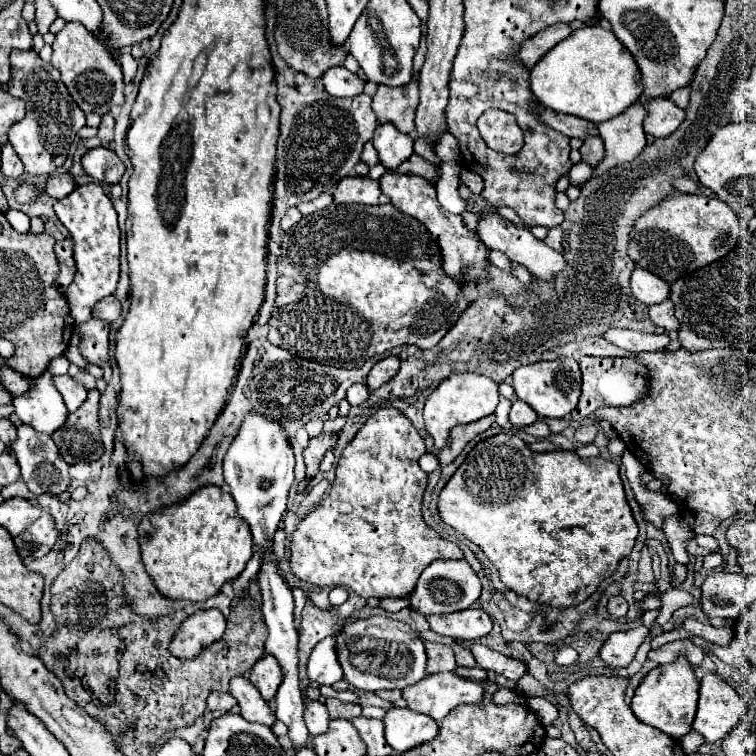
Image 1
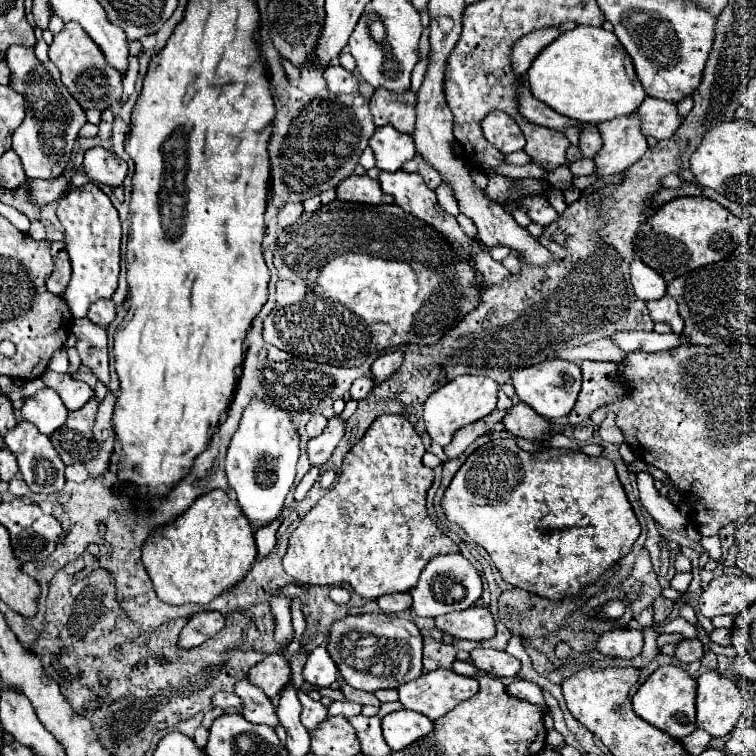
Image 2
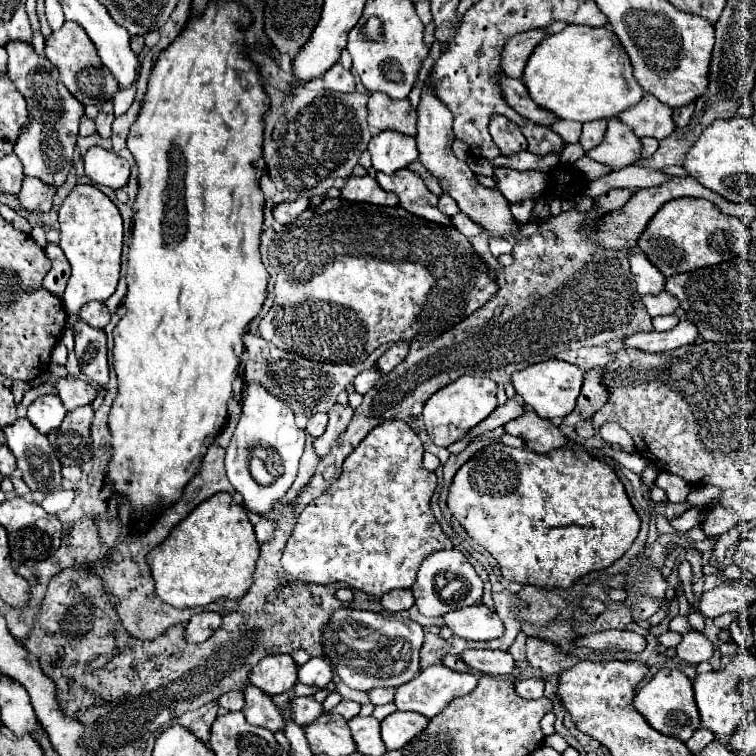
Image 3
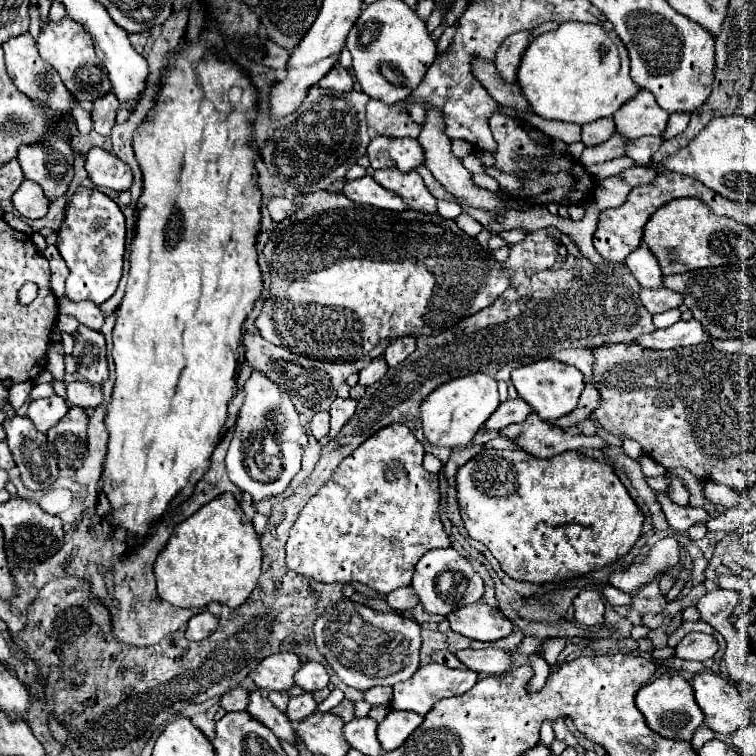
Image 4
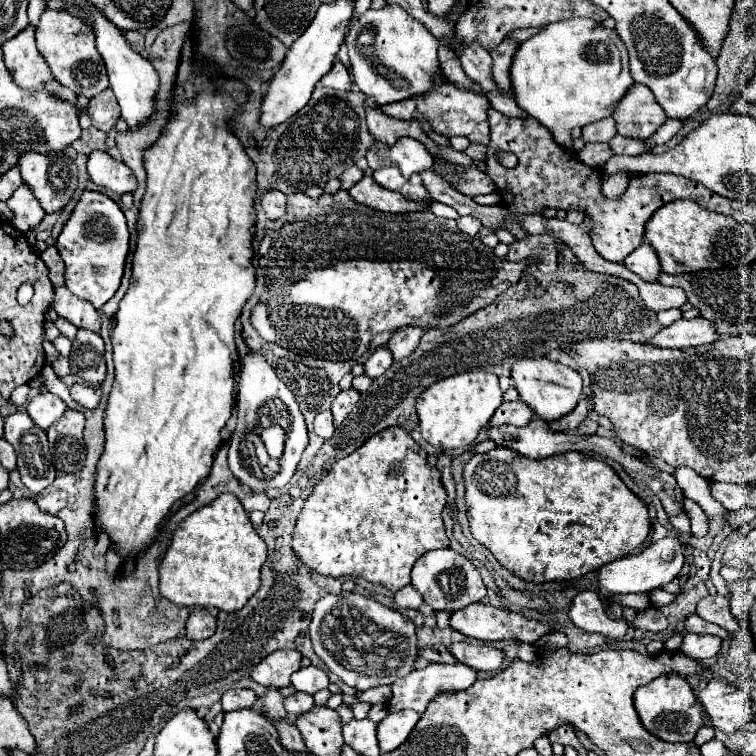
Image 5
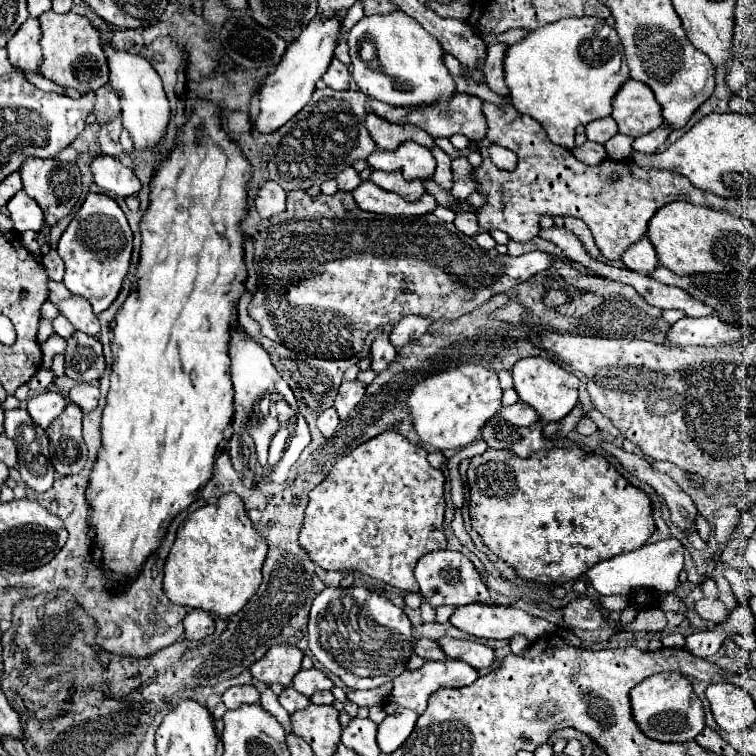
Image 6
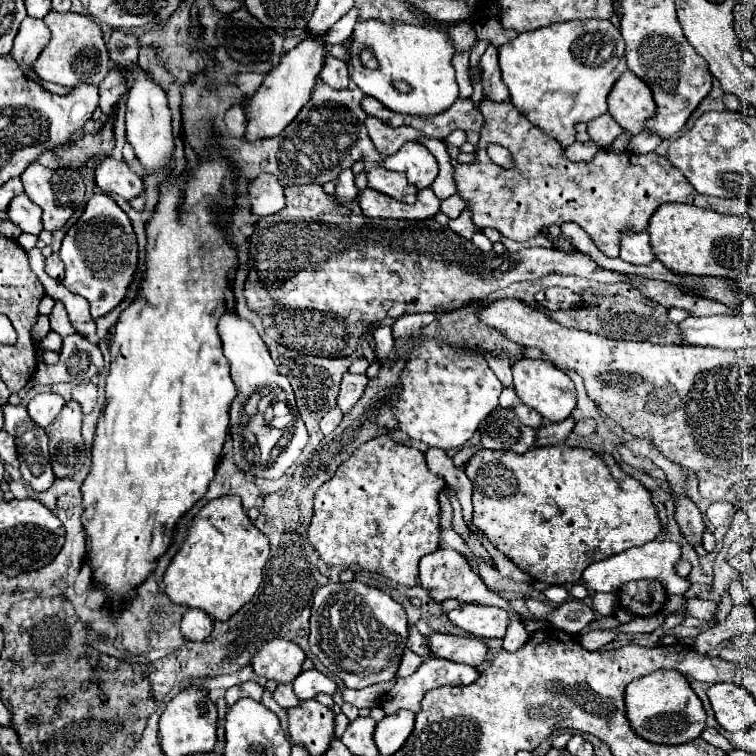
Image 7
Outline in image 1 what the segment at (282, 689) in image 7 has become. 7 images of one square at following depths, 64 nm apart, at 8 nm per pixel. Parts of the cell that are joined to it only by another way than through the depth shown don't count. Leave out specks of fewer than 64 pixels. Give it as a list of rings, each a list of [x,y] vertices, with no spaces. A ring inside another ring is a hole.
[[[308,702],[306,710],[304,710],[304,720],[306,720],[306,728],[312,736],[326,732],[330,716],[328,716],[328,708],[320,702]]]

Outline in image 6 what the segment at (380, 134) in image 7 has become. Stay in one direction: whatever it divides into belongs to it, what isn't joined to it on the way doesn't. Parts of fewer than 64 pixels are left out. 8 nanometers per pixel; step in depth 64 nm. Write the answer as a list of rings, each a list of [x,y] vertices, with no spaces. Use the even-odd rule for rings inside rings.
[[[372,112],[366,116],[366,128],[368,128],[372,140],[376,142],[376,146],[384,148],[384,150],[394,150],[404,140],[414,140],[430,150],[436,146],[432,136],[428,132],[416,128],[414,124],[392,124]]]

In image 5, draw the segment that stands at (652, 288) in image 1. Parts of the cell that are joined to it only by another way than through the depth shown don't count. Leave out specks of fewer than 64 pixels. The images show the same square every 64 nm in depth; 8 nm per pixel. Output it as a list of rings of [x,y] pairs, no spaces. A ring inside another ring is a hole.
[[[640,244],[632,254],[626,256],[624,264],[626,264],[628,270],[638,274],[646,282],[656,282],[658,280],[660,262],[658,262],[658,256],[656,256],[656,252],[650,244]]]

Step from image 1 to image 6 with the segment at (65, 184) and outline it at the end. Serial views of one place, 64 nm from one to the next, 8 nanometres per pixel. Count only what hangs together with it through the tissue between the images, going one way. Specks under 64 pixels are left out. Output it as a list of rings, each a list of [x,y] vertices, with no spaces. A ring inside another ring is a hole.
[[[22,190],[16,192],[16,196],[12,196],[12,200],[6,206],[10,210],[14,230],[20,230],[20,232],[34,230],[34,232],[38,232],[42,228],[44,214],[40,212],[40,206],[36,204],[36,200],[26,196]]]

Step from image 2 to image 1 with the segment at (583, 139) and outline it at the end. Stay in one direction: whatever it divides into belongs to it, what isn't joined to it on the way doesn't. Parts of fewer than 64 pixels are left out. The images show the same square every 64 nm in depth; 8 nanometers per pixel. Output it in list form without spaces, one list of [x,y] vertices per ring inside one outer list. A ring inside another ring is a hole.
[[[590,136],[588,140],[584,140],[582,148],[580,148],[580,154],[582,154],[582,162],[596,168],[602,160],[604,160],[604,144],[602,144],[602,138],[600,136]]]

